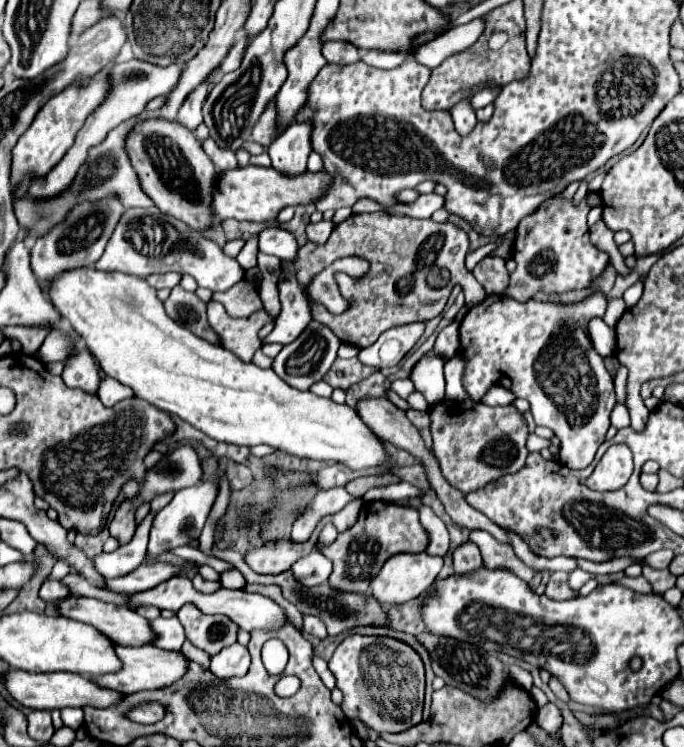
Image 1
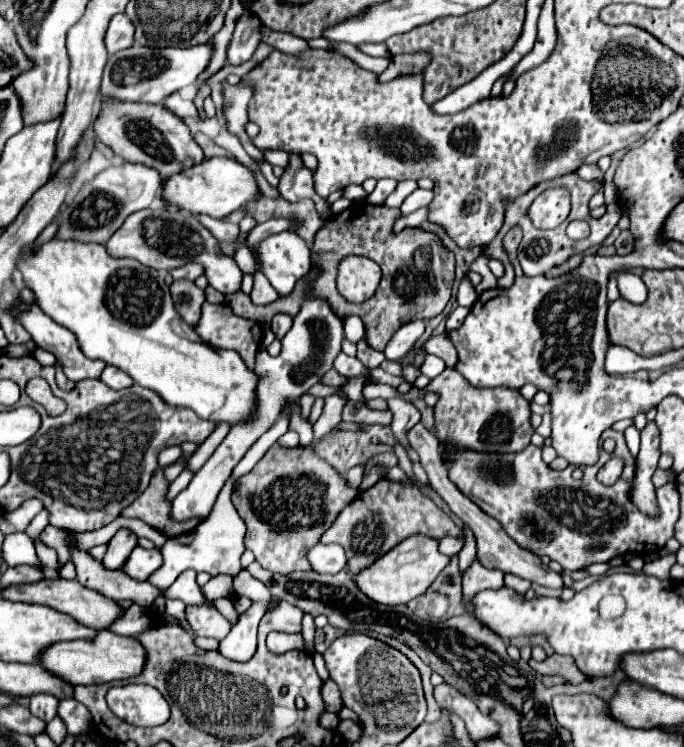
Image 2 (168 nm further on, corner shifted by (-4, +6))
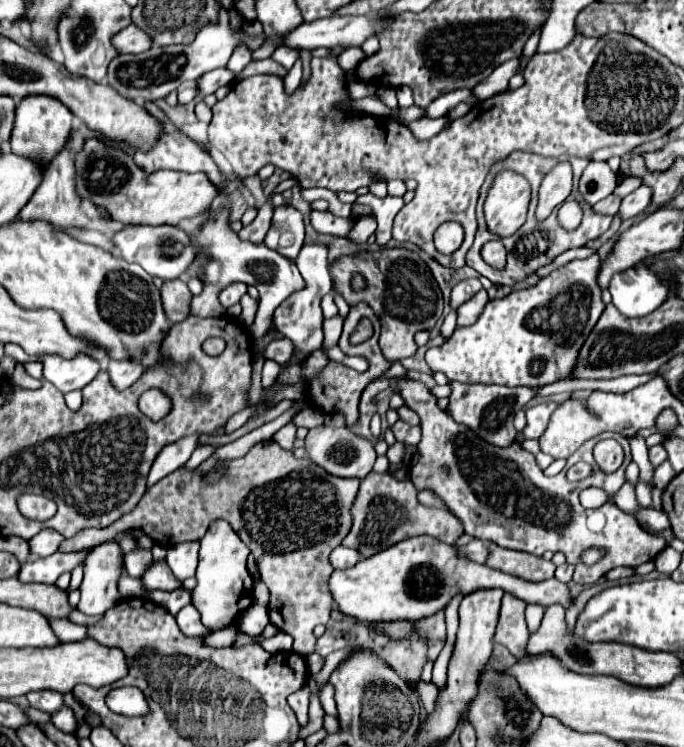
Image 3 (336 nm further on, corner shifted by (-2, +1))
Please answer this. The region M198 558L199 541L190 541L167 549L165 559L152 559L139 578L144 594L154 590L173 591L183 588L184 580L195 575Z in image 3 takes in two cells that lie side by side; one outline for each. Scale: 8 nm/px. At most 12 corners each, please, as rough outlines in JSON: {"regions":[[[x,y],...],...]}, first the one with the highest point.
{"regions":[[[199,541],[167,549],[174,577],[183,583],[195,575]],[[152,559],[139,581],[144,594],[182,583],[165,559]]]}

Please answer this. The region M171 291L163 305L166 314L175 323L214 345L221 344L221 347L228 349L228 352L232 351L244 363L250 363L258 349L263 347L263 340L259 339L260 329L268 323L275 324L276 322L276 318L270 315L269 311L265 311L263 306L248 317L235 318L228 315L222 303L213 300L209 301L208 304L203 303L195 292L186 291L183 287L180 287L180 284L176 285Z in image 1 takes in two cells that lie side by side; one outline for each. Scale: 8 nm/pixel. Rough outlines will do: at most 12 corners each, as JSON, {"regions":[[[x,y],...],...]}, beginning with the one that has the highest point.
{"regions":[[[176,285],[163,302],[166,314],[214,345],[220,336],[207,318],[207,304]],[[207,304],[207,318],[221,347],[250,363],[260,329],[276,322],[263,306],[248,317]]]}

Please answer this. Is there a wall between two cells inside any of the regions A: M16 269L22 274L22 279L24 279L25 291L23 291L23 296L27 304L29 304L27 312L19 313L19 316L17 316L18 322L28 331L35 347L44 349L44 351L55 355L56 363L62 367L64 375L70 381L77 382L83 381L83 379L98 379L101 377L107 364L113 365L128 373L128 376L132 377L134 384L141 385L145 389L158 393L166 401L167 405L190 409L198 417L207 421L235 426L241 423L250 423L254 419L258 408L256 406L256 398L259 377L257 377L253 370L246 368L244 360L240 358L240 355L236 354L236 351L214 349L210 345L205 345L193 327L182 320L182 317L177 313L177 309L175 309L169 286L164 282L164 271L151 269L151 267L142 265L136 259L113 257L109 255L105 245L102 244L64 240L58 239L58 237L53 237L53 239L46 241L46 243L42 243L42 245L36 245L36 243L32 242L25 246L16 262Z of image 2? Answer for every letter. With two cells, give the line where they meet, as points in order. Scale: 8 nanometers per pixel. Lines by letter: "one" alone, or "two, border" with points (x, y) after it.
A: two, border (25, 291), (54, 321), (75, 336), (77, 345), (87, 356), (107, 363)

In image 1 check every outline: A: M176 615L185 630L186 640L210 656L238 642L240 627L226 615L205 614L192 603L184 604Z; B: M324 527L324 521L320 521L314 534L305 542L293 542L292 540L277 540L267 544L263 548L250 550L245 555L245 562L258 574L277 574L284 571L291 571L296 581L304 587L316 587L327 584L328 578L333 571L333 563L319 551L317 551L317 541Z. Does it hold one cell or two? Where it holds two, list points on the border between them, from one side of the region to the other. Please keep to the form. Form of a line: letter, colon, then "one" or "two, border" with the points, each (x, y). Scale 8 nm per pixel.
A: one
B: two, border (315, 550), (298, 558), (289, 567), (289, 570)

